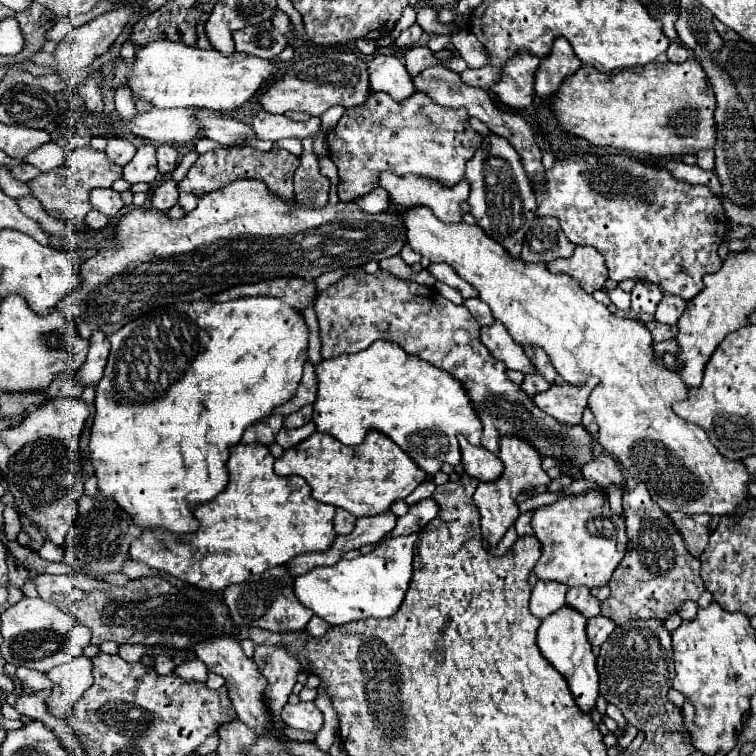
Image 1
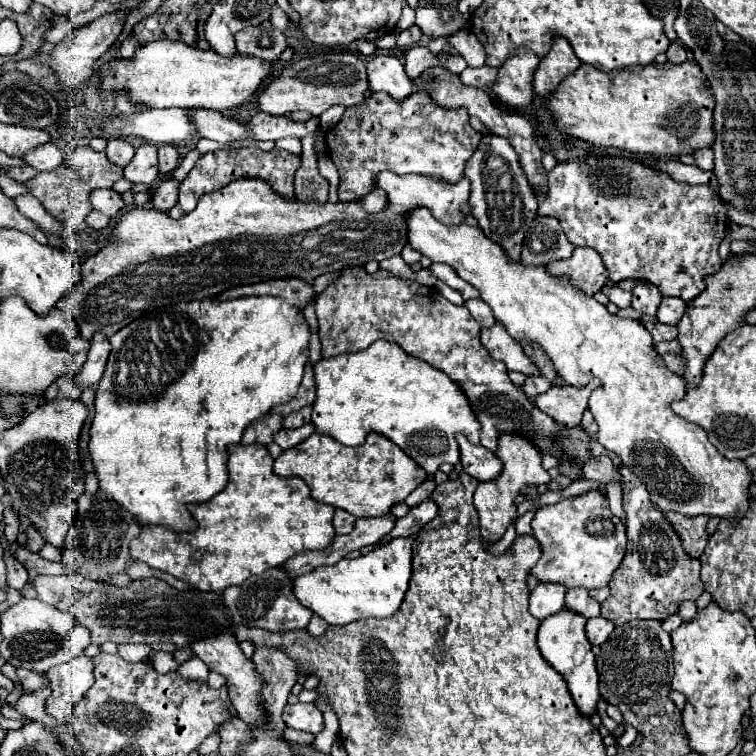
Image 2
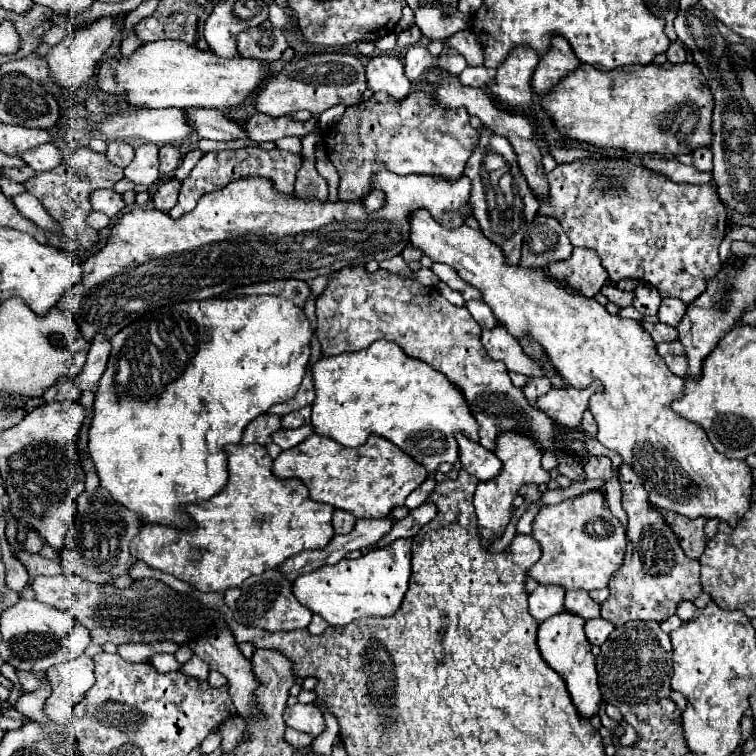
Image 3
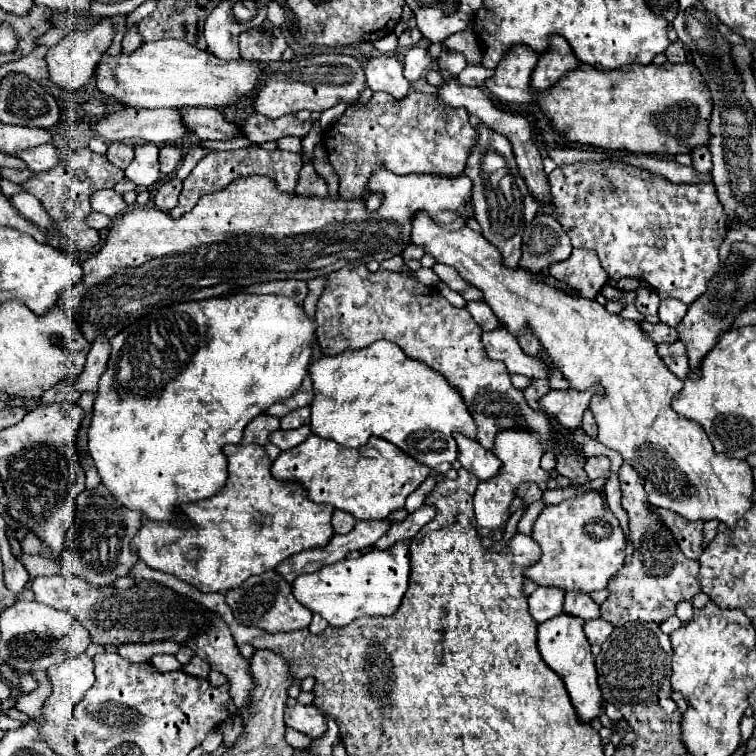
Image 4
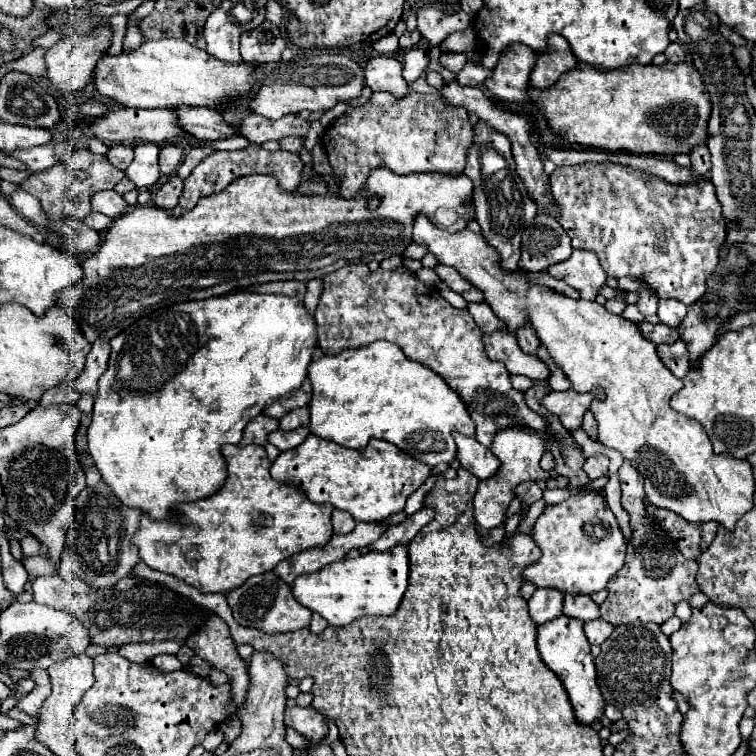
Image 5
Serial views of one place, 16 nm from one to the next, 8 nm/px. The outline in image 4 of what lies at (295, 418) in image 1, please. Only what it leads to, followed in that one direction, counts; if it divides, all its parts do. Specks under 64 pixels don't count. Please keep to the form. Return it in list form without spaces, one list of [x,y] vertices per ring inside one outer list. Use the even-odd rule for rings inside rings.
[[[308,406],[296,408],[296,410],[292,410],[292,412],[288,412],[286,416],[280,418],[282,430],[294,430],[294,428],[300,428],[304,424],[310,424],[310,408]]]

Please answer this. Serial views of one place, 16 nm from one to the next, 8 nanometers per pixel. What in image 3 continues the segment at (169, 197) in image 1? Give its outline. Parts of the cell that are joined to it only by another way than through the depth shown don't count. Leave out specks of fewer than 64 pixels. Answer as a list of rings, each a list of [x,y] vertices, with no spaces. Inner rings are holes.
[[[170,178],[170,180],[166,180],[166,182],[158,188],[158,192],[154,194],[154,206],[156,206],[158,210],[162,210],[162,212],[172,210],[172,208],[176,206],[180,186],[182,186],[182,182],[180,182],[178,178]]]

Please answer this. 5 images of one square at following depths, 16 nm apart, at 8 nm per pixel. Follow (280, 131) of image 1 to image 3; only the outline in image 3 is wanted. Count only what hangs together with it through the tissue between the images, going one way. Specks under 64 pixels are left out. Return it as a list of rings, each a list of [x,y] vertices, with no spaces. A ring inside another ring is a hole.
[[[254,114],[252,118],[246,120],[244,130],[248,132],[250,140],[266,142],[266,140],[280,140],[284,136],[304,138],[314,130],[314,124],[316,124],[314,118],[308,122],[298,122],[298,120],[292,120],[292,116],[270,118],[264,114]]]

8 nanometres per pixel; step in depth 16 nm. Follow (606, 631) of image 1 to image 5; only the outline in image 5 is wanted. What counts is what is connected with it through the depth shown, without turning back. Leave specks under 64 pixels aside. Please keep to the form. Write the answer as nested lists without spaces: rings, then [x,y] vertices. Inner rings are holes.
[[[602,618],[584,624],[584,632],[586,632],[586,638],[590,644],[602,644],[612,634],[612,630],[614,630],[614,626],[604,622]]]

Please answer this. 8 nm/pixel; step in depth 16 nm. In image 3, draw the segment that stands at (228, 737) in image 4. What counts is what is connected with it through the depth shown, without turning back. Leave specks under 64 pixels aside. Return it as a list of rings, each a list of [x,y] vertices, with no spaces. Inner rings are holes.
[[[234,716],[232,720],[226,720],[224,724],[220,724],[218,730],[222,732],[222,750],[224,754],[228,754],[230,748],[244,738],[244,720],[240,716]]]

